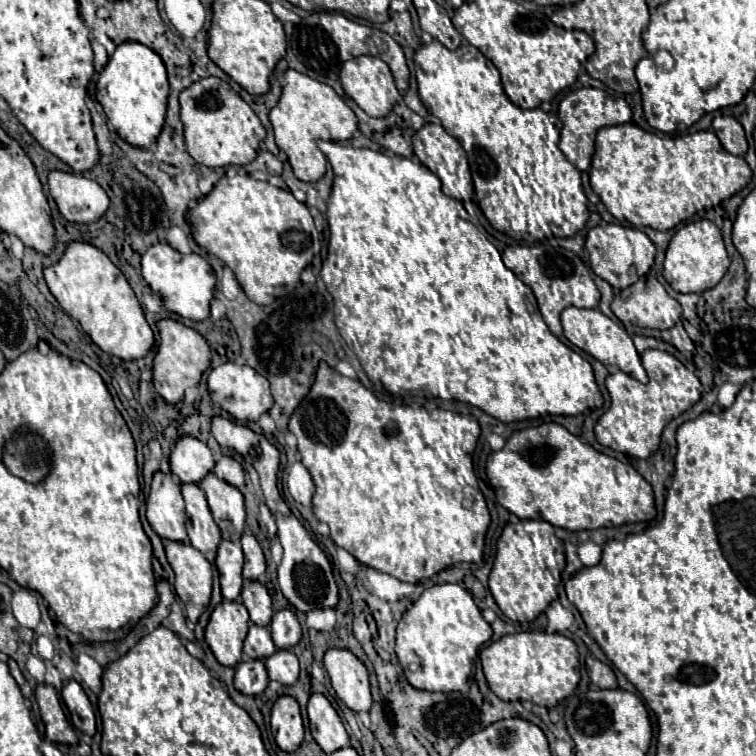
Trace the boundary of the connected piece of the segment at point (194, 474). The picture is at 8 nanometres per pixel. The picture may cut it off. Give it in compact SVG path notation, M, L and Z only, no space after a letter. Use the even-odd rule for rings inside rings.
M184 436L170 454L170 466L182 484L198 484L214 468L214 458L204 442Z

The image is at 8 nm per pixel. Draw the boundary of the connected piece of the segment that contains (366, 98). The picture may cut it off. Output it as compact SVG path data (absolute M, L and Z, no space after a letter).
M358 56L342 64L340 84L368 116L386 116L400 100L388 64L374 56Z

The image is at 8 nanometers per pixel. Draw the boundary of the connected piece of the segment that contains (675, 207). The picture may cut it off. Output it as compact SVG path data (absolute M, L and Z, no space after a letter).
M630 122L620 124L620 126L604 126L604 128L598 130L598 134L596 134L596 152L594 152L592 164L590 164L590 186L600 196L606 210L618 220L628 220L632 226L650 226L654 230L672 230L672 228L676 228L680 222L688 220L698 210L710 208L714 204L734 196L736 192L740 192L750 182L750 178L752 178L752 170L746 164L746 160L742 156L732 156L730 152L726 152L712 130L702 130L702 132L694 132L694 134L676 134L676 136L656 136L656 134L650 134L650 132L638 128L636 124L630 124Z

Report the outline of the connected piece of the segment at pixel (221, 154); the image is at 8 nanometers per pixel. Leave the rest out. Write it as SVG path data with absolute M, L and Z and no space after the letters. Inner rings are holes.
M202 78L180 92L180 118L184 124L184 138L188 154L209 168L244 166L256 158L258 132L260 142L266 138L254 110L220 78Z

